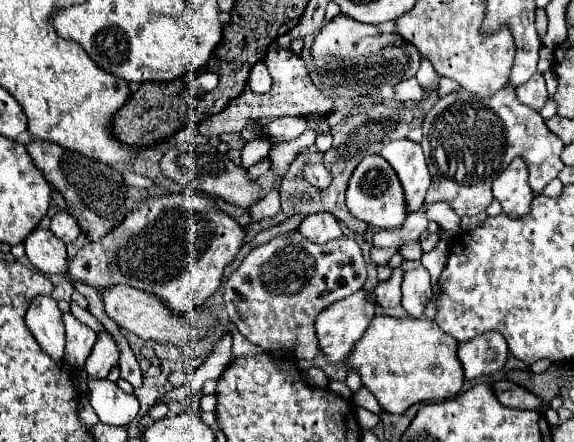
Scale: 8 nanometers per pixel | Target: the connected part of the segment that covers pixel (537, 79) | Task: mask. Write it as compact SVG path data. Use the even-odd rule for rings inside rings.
M535 73L527 83L519 85L517 97L519 97L521 103L525 103L525 105L531 107L533 111L541 113L543 105L545 105L547 99L549 99L549 93L547 93L547 89L545 89L545 79L543 79L543 75L541 75L541 73Z

